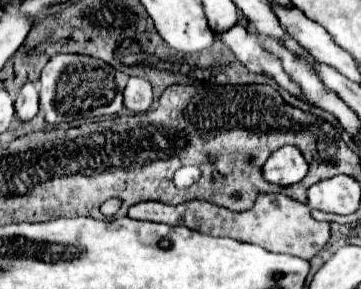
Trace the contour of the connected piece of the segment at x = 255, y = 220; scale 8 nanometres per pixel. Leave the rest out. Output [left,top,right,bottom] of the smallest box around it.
[128,194,330,260]

